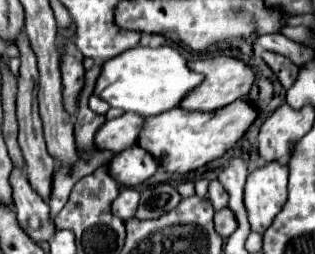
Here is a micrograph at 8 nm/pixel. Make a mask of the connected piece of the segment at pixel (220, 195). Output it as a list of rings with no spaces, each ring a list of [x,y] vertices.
[[[213,180],[213,182],[209,184],[209,194],[207,194],[207,198],[211,200],[213,210],[217,212],[217,210],[221,210],[221,208],[225,208],[225,206],[227,206],[229,194],[225,192],[225,188],[221,186],[221,182],[219,182],[219,180]]]

